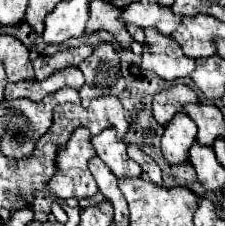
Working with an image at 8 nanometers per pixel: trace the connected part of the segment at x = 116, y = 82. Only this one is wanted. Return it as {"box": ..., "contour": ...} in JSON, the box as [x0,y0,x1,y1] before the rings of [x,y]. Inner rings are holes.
{"box":[79,43,125,107],"contour":[[[101,43],[99,47],[95,47],[91,53],[91,59],[85,59],[79,65],[79,69],[85,75],[85,85],[79,89],[83,107],[95,97],[119,95],[125,89],[119,55],[111,43]],[[97,81],[103,81],[103,85],[109,85],[109,87],[97,87],[95,85]]]}

